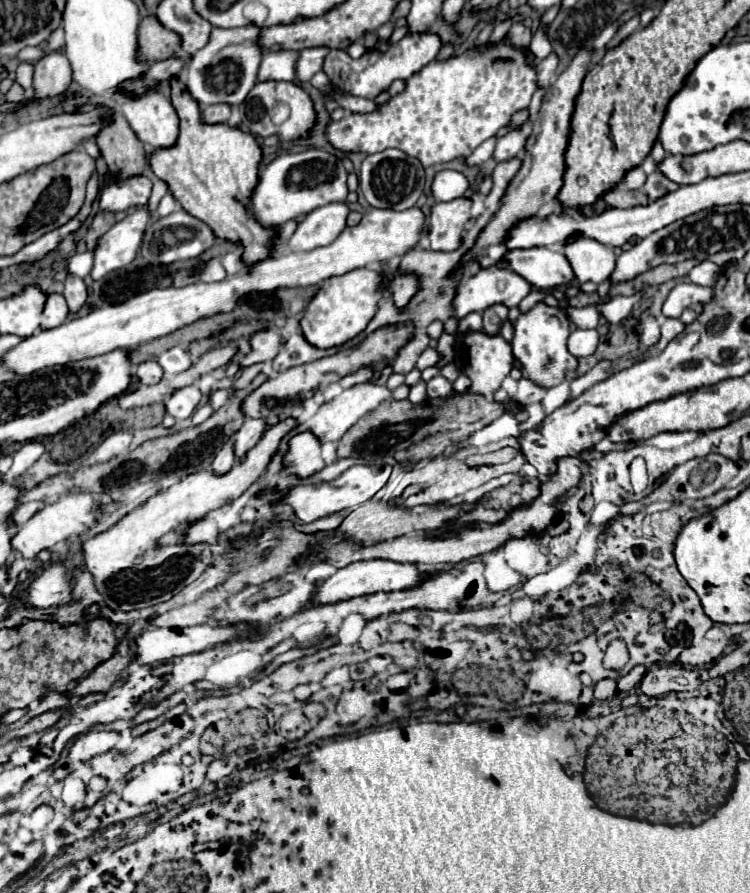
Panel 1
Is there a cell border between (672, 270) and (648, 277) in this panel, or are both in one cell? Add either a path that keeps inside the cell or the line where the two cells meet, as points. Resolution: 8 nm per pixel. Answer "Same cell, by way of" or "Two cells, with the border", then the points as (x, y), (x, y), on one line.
Same cell, by way of (660, 274)

